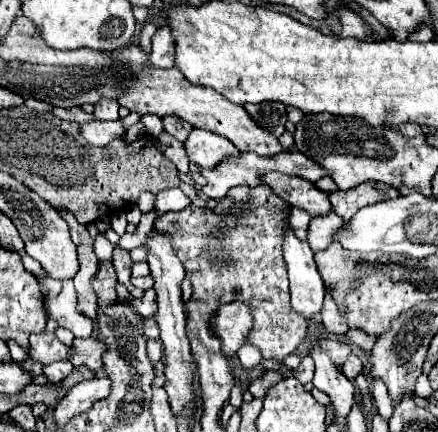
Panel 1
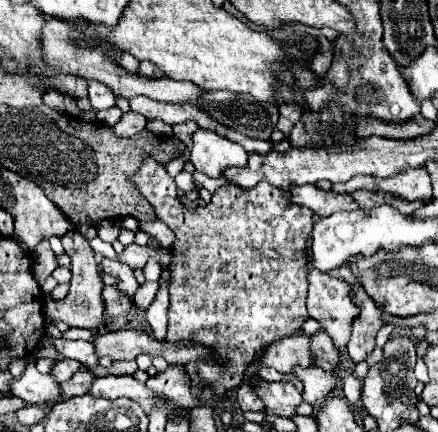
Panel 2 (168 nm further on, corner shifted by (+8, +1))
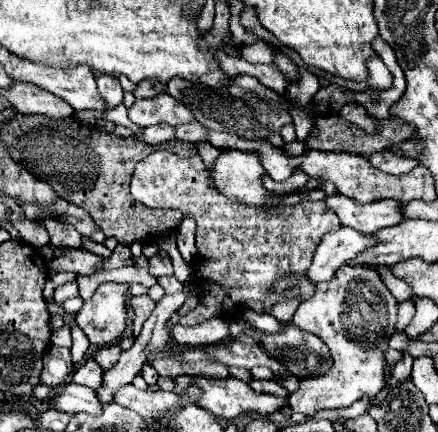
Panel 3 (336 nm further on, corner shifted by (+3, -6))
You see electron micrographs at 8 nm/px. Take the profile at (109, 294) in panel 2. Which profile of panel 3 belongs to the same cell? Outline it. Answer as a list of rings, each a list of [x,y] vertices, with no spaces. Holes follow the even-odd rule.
[[[135,296],[129,298],[129,308],[133,312],[133,334],[137,336],[141,332],[143,322],[149,318],[149,314],[155,308],[155,302],[149,296]]]

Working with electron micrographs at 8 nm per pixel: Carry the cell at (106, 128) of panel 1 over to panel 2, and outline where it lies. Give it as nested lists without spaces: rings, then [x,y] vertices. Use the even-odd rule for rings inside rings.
[[[128,111],[128,113],[124,113],[122,119],[114,125],[114,133],[116,133],[118,137],[132,137],[132,135],[144,131],[144,129],[146,129],[146,123],[148,123],[148,119],[146,119],[144,115],[138,115],[138,113]]]

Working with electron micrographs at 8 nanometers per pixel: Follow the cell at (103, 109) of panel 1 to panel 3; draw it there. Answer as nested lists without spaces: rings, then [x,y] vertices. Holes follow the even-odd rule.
[[[103,74],[97,78],[97,88],[99,88],[99,94],[103,96],[107,108],[117,108],[121,102],[123,102],[123,90],[121,90],[121,84],[115,76],[109,76],[109,74]]]

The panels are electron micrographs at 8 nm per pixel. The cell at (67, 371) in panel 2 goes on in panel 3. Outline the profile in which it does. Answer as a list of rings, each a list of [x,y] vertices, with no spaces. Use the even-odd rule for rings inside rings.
[[[87,360],[83,366],[79,366],[73,374],[73,382],[75,384],[81,384],[81,386],[89,386],[89,388],[99,388],[101,386],[101,376],[103,376],[103,370],[99,368],[97,362],[93,360]]]

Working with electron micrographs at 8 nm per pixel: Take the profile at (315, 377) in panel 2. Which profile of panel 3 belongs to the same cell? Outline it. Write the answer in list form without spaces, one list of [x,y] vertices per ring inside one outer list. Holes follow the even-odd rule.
[[[363,266],[341,268],[339,278],[317,284],[315,296],[299,304],[291,322],[301,330],[319,336],[329,346],[335,360],[327,374],[301,380],[299,390],[293,392],[293,400],[289,400],[293,412],[315,416],[319,410],[351,406],[361,396],[375,396],[383,388],[383,352],[387,350],[389,336],[395,332],[397,300],[379,280],[375,270]]]

